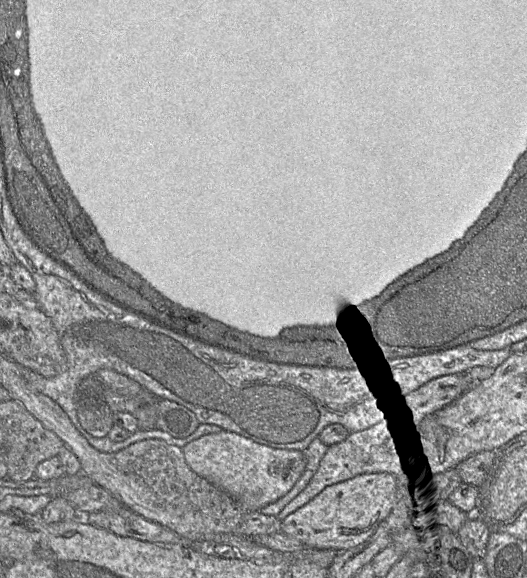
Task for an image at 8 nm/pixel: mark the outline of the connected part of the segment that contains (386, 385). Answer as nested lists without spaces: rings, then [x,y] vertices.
[[[20,230],[20,233],[21,235],[23,234],[24,238],[18,238],[18,239],[25,239],[26,241],[26,246],[23,246],[22,249],[24,250],[24,252],[26,253],[26,258],[23,258],[22,257],[22,260],[20,258],[16,258],[16,261],[19,262],[20,264],[22,264],[31,274],[31,276],[33,277],[34,281],[35,281],[35,291],[33,293],[34,295],[34,298],[36,299],[36,301],[38,302],[38,308],[40,308],[46,316],[48,316],[54,326],[54,328],[56,329],[57,331],[57,334],[59,336],[59,339],[60,339],[60,343],[61,343],[61,346],[64,350],[64,353],[65,353],[65,356],[66,356],[66,362],[67,362],[67,365],[66,365],[66,368],[65,370],[55,376],[55,377],[50,377],[50,378],[47,378],[47,377],[44,377],[34,371],[30,371],[30,373],[28,373],[27,375],[27,385],[28,385],[28,388],[30,388],[31,390],[37,390],[38,392],[48,396],[49,398],[51,398],[53,401],[55,401],[62,409],[63,411],[67,414],[67,416],[69,417],[69,419],[71,420],[71,422],[73,423],[73,425],[77,428],[77,430],[80,432],[80,434],[88,441],[88,443],[94,447],[96,450],[100,451],[100,452],[103,452],[103,453],[114,453],[114,452],[117,452],[117,451],[120,451],[122,449],[125,449],[127,448],[128,446],[136,443],[136,442],[139,442],[139,441],[142,441],[142,440],[148,440],[148,439],[152,439],[152,430],[137,430],[135,433],[131,434],[130,437],[128,437],[127,439],[125,439],[124,441],[121,441],[121,442],[114,442],[112,440],[110,440],[107,436],[106,437],[103,437],[103,438],[96,438],[90,434],[88,434],[80,425],[79,423],[79,420],[78,420],[78,417],[77,417],[77,389],[78,389],[78,386],[80,384],[80,382],[86,378],[87,376],[89,375],[94,375],[95,373],[97,373],[97,371],[101,370],[101,369],[109,369],[109,370],[113,370],[119,374],[122,374],[130,379],[132,379],[133,381],[137,382],[139,385],[141,385],[145,390],[147,390],[148,392],[152,393],[153,395],[155,395],[156,397],[158,398],[162,398],[164,400],[168,400],[168,401],[171,401],[171,402],[175,402],[181,406],[184,406],[186,407],[187,409],[189,409],[190,411],[192,411],[196,418],[198,419],[198,421],[200,422],[200,424],[212,424],[212,425],[216,425],[216,426],[219,426],[220,428],[222,428],[223,431],[227,431],[227,432],[235,432],[241,436],[244,436],[246,438],[249,438],[257,443],[260,443],[260,444],[263,444],[263,445],[266,445],[266,446],[270,446],[272,448],[276,448],[276,449],[286,449],[286,450],[306,450],[307,447],[309,446],[310,442],[319,436],[320,432],[329,424],[331,423],[341,423],[343,424],[347,429],[348,431],[350,432],[354,432],[354,431],[360,431],[360,430],[364,430],[370,426],[372,426],[373,424],[375,424],[375,417],[377,417],[377,415],[379,415],[382,411],[384,411],[386,408],[388,408],[389,406],[393,405],[393,404],[396,404],[396,403],[403,403],[404,401],[406,401],[409,397],[411,397],[420,387],[422,387],[423,385],[425,385],[426,383],[428,383],[429,381],[435,379],[435,378],[438,378],[438,377],[441,377],[441,376],[446,376],[446,375],[452,375],[452,374],[459,374],[459,373],[467,373],[467,371],[469,371],[470,369],[472,368],[475,368],[475,367],[490,367],[490,368],[493,368],[493,369],[496,369],[498,366],[500,366],[510,355],[510,348],[506,348],[506,349],[503,349],[503,350],[498,350],[498,351],[479,351],[479,350],[476,350],[476,349],[473,349],[469,344],[467,345],[463,345],[463,346],[458,346],[458,347],[455,347],[455,348],[451,348],[451,349],[446,349],[446,350],[441,350],[441,351],[436,351],[436,352],[433,352],[433,353],[430,353],[430,354],[424,354],[424,355],[417,355],[417,356],[411,356],[411,357],[405,357],[405,358],[396,358],[396,359],[381,359],[381,360],[371,360],[371,361],[366,361],[366,362],[361,362],[361,363],[357,363],[357,364],[354,364],[353,366],[350,366],[350,367],[345,367],[345,368],[334,368],[334,367],[318,367],[318,366],[301,366],[301,365],[290,365],[290,364],[277,364],[277,363],[269,363],[269,362],[265,362],[265,361],[260,361],[260,360],[256,360],[256,359],[252,359],[252,358],[249,358],[247,356],[243,356],[243,355],[240,355],[240,354],[237,354],[237,353],[234,353],[234,352],[231,352],[231,351],[228,351],[228,350],[225,350],[225,349],[221,349],[221,348],[218,348],[218,347],[214,347],[214,346],[209,346],[209,345],[205,345],[203,343],[200,343],[200,342],[197,342],[197,341],[194,341],[192,339],[189,339],[189,338],[186,338],[184,336],[181,336],[179,334],[176,334],[170,330],[167,330],[165,328],[162,328],[160,326],[158,326],[157,324],[151,322],[150,320],[142,317],[141,315],[135,313],[135,312],[132,312],[128,309],[125,309],[123,308],[122,306],[116,304],[115,302],[109,300],[108,298],[104,297],[103,295],[101,295],[100,293],[98,293],[97,291],[95,291],[94,289],[92,289],[89,285],[87,285],[84,281],[82,281],[77,275],[75,275],[72,271],[70,271],[66,266],[64,266],[63,264],[61,264],[60,262],[54,260],[53,258],[51,258],[50,256],[48,256],[46,253],[44,253],[41,249],[38,248],[38,246],[36,246],[29,238],[28,236],[25,234],[25,232],[23,230]]]

